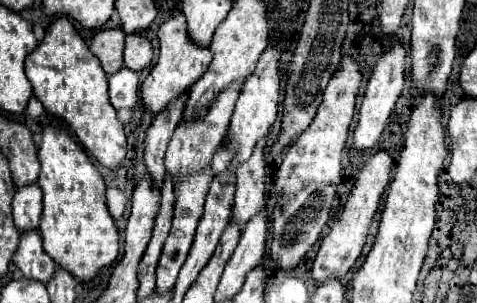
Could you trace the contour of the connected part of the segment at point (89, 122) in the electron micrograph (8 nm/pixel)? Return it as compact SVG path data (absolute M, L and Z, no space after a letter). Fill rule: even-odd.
M56 17L46 29L44 39L26 57L26 77L44 109L62 117L100 165L108 169L118 169L122 165L126 157L126 133L116 117L116 109L112 109L112 103L108 101L106 73L100 59L88 49L68 17Z

